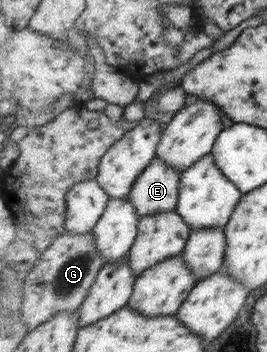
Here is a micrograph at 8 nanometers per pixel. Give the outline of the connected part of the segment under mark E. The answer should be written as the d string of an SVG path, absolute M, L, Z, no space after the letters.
M155 158L151 166L135 181L130 193L131 204L139 216L176 211L180 201L182 172Z

